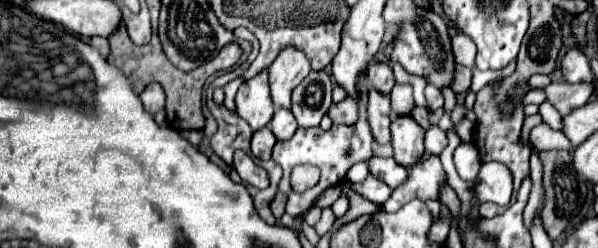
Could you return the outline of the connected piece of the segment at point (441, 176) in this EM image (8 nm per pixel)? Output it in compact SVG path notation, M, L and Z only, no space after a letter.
M430 155L428 159L416 163L408 169L406 183L396 187L390 195L390 199L382 207L384 207L384 211L394 213L410 199L420 199L420 201L438 199L438 189L444 179L446 179L446 173L442 169L440 159Z

